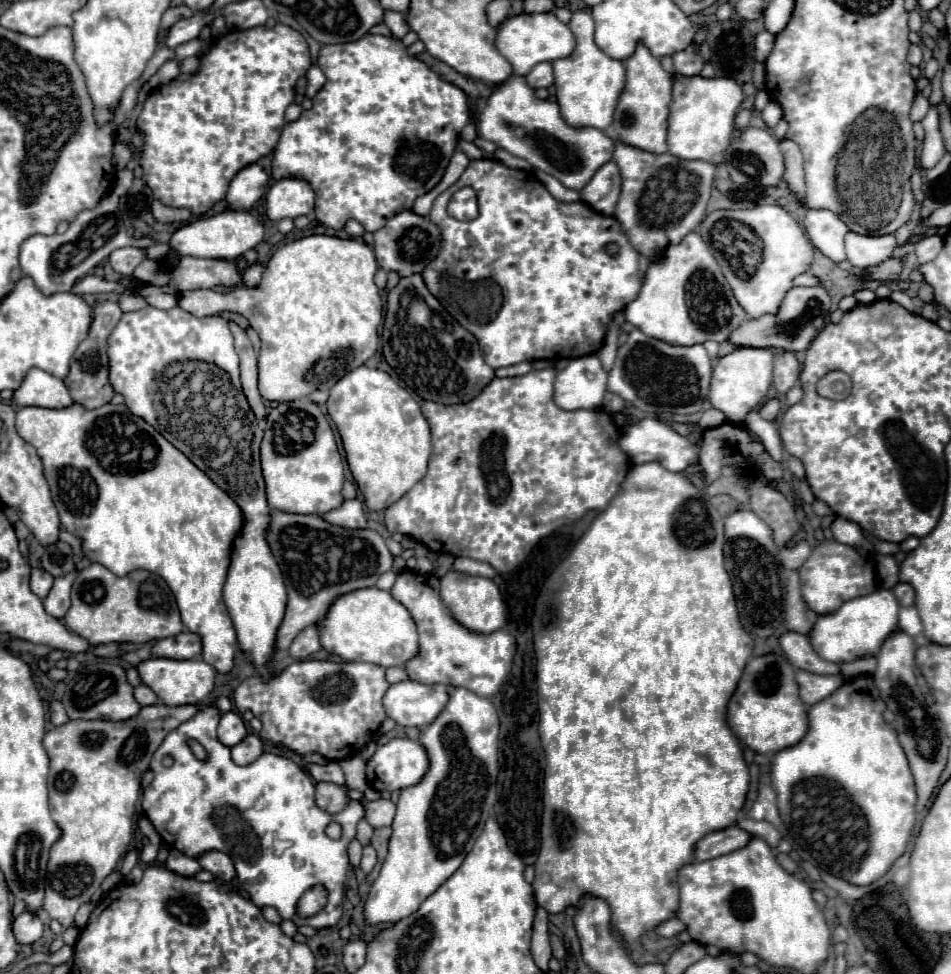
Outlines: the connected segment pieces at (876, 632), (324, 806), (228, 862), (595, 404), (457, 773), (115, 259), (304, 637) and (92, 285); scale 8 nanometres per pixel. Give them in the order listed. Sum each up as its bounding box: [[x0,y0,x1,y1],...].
[[809,592,899,662],[315,782,351,814],[199,852,237,882],[553,354,607,410],[365,688,499,924],[109,246,145,276],[289,626,321,660],[71,276,127,296]]

